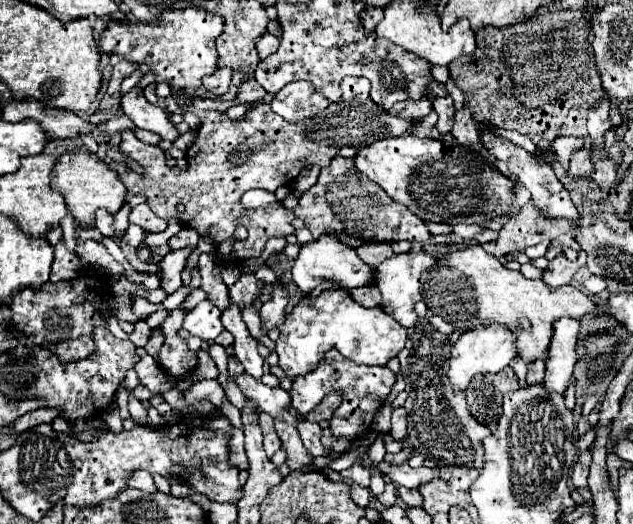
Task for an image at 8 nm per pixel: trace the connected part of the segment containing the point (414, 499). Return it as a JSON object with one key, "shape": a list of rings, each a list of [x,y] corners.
{"shape":[[[399,488],[397,494],[409,508],[423,508],[423,496],[417,488]]]}

